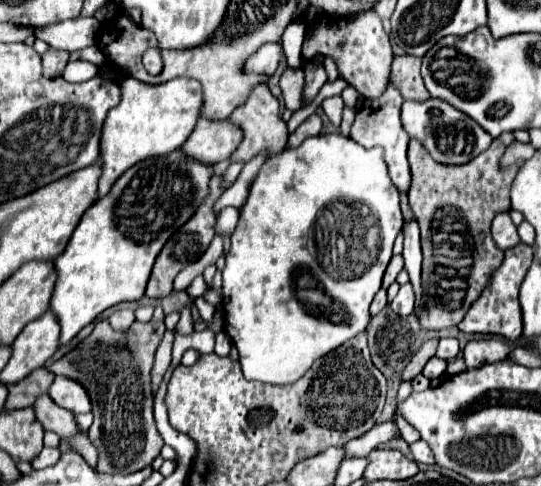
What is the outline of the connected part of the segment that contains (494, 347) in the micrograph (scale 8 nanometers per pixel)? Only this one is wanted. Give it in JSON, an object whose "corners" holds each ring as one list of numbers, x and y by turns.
{"corners":[[498,339,470,341,464,349,464,361,466,361,468,369,476,369,486,363,496,363,496,361,508,359,512,349,514,349,512,343,504,343]]}

